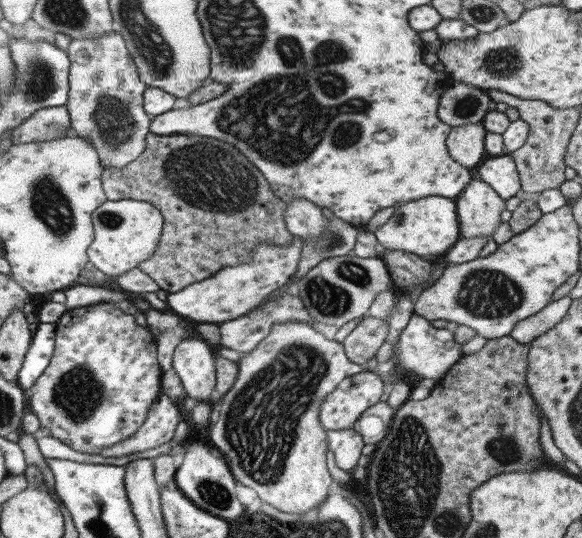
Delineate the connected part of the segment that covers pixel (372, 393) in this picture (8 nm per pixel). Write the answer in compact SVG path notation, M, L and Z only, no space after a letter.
M372 371L346 378L321 405L321 424L326 430L352 429L360 416L382 402L386 385Z

